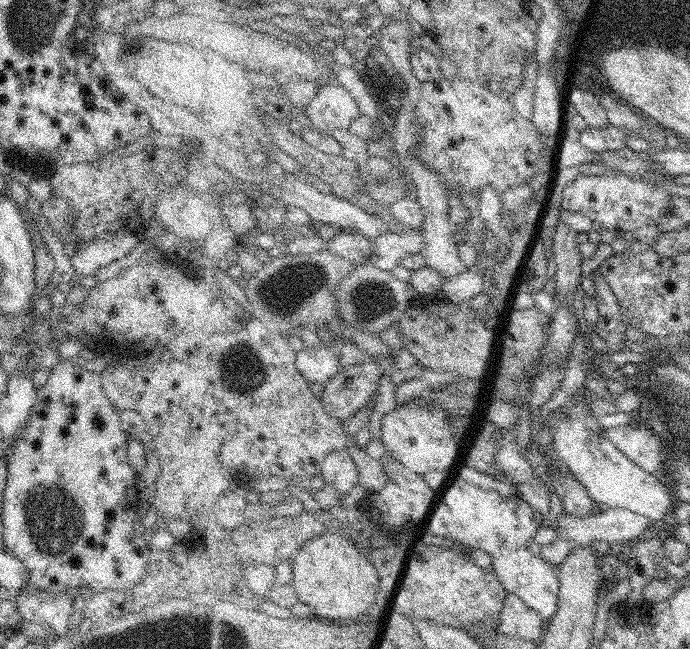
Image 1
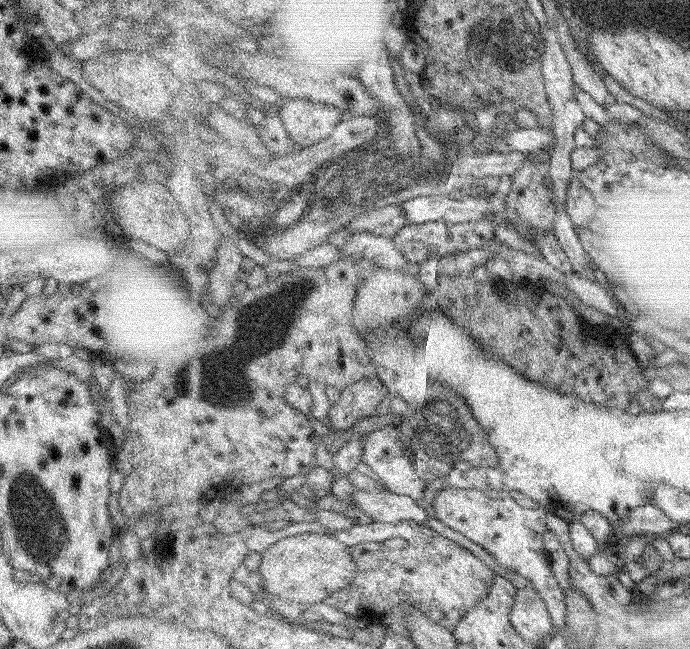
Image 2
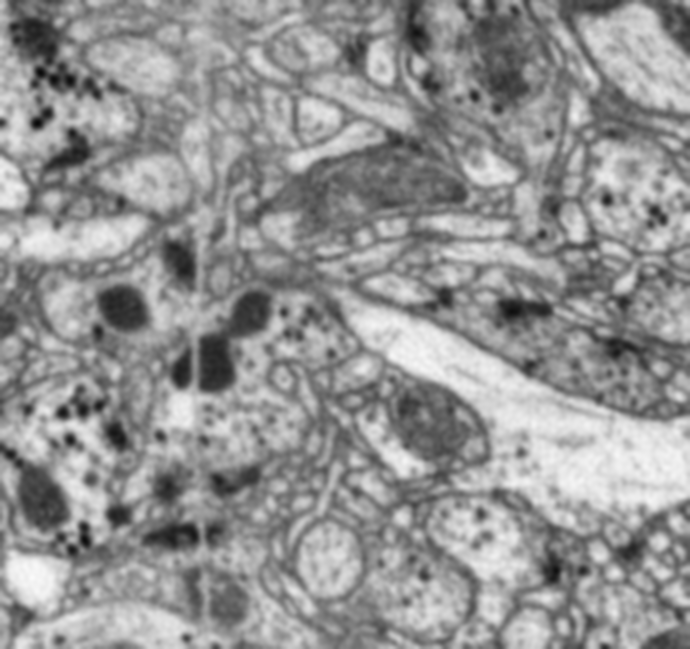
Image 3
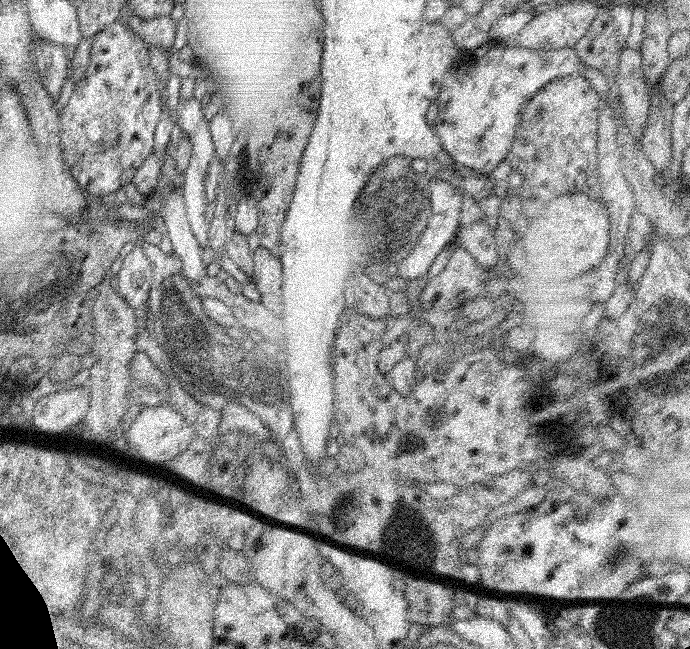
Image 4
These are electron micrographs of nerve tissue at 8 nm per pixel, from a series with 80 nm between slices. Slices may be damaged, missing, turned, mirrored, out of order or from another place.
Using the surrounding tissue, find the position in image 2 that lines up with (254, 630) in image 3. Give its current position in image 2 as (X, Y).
(221, 636)

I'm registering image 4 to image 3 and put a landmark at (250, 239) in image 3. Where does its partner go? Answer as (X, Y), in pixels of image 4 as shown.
(297, 442)

